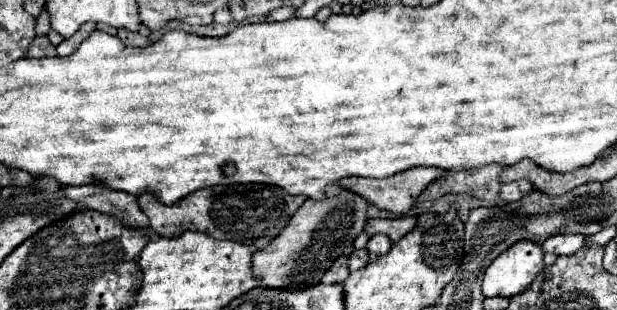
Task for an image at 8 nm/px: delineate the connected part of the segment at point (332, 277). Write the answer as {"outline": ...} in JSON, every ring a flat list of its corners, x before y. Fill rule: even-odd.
{"outline":[[339,256,339,258,331,264,331,268,323,274,321,282,323,282,323,284,343,282,347,276,349,276,349,270,347,270,347,256]]}

